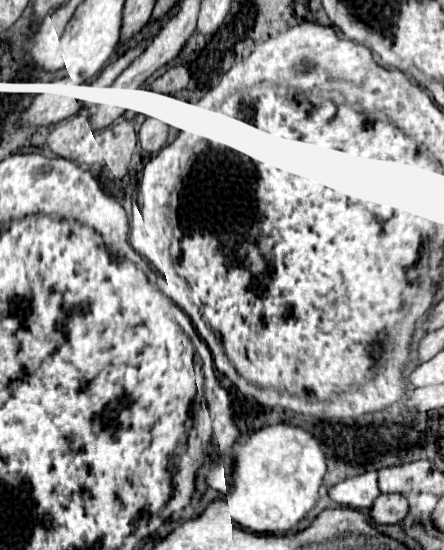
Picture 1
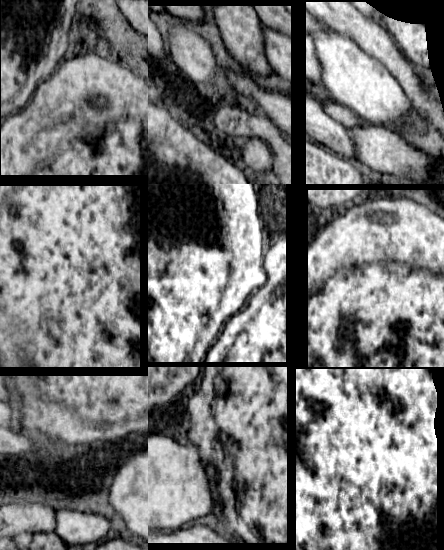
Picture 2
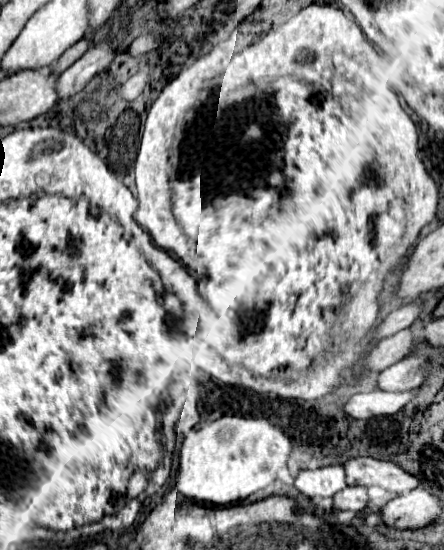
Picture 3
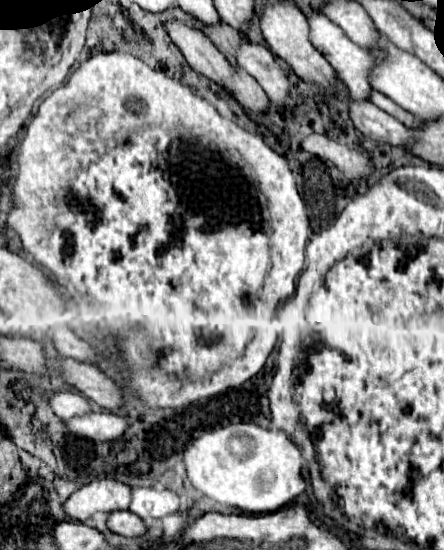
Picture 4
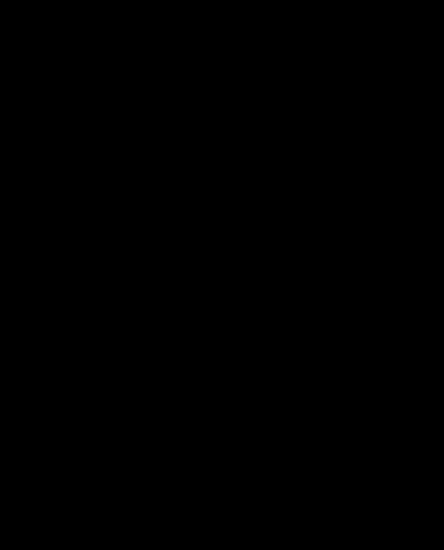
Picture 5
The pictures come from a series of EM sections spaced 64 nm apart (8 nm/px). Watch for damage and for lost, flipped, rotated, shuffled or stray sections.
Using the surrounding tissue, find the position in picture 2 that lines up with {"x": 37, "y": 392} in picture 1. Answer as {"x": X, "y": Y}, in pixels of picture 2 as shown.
{"x": 367, "y": 415}

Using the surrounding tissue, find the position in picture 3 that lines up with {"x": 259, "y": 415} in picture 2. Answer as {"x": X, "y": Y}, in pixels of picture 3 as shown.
{"x": 149, "y": 356}

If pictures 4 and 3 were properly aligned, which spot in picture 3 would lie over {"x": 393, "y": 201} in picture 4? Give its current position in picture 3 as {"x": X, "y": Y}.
{"x": 61, "y": 161}

